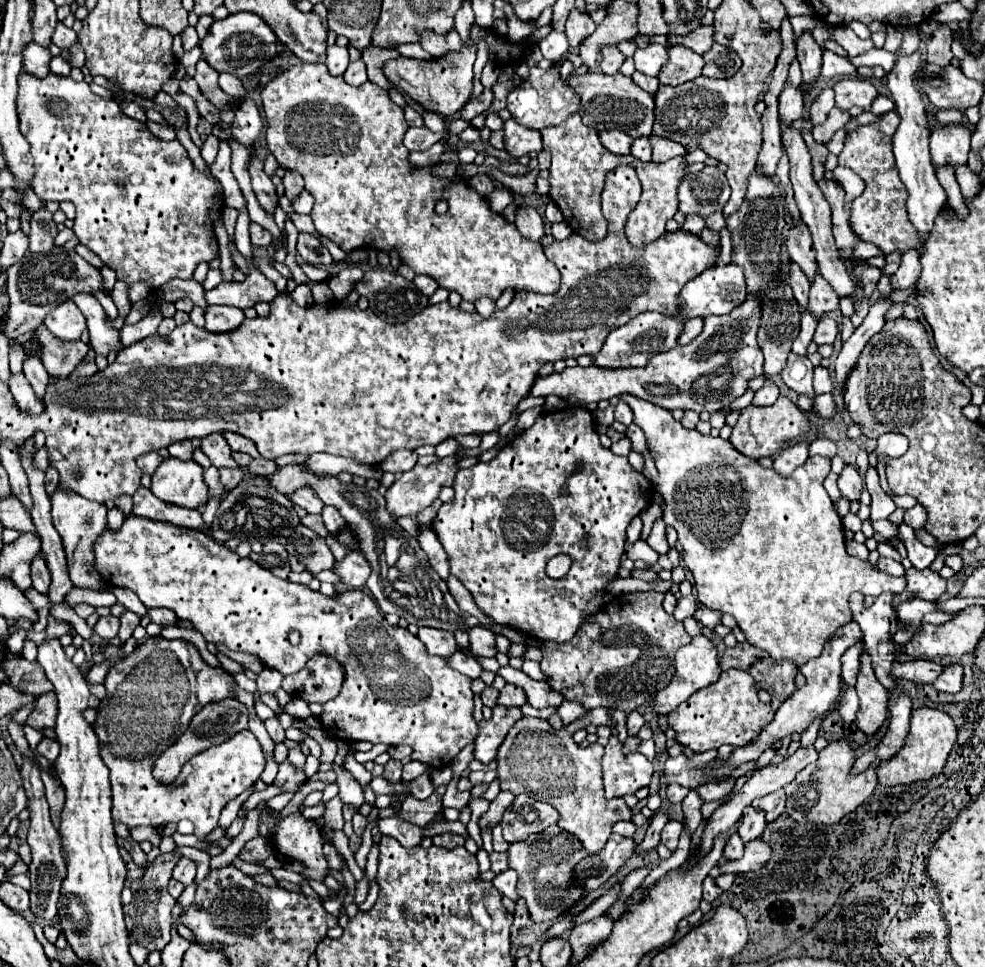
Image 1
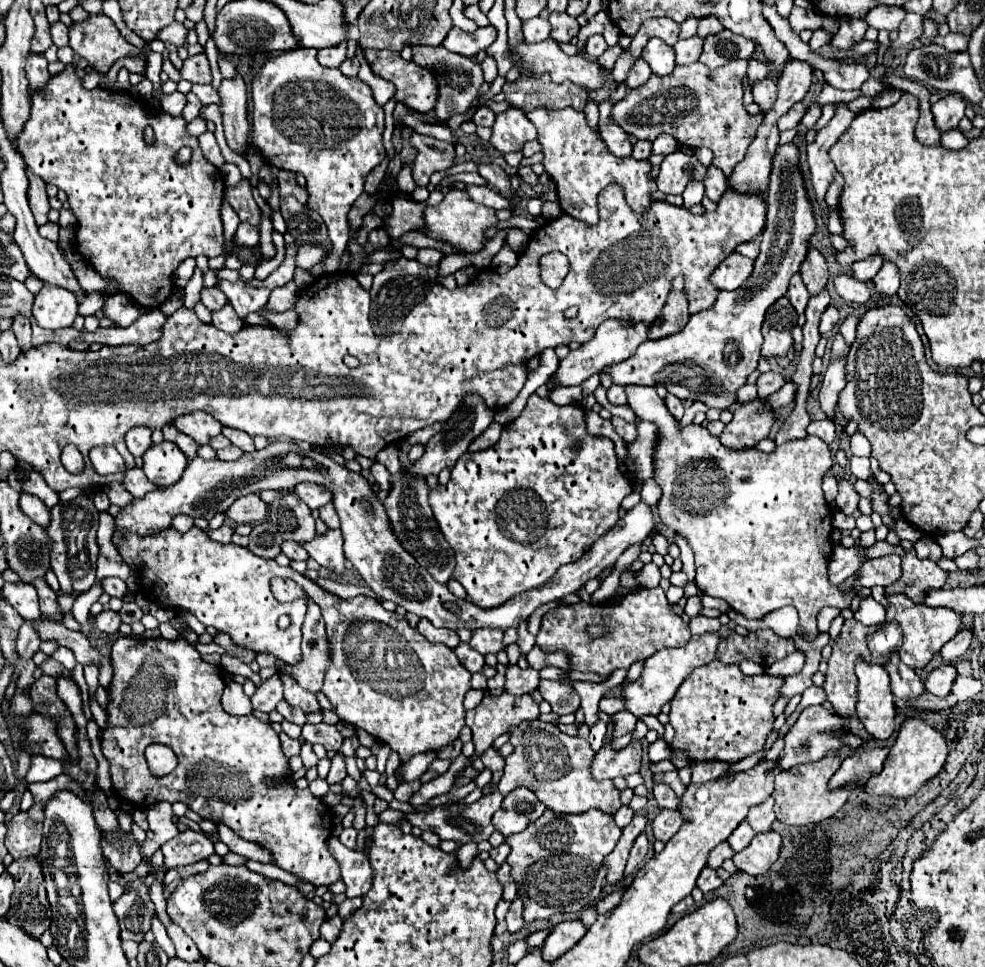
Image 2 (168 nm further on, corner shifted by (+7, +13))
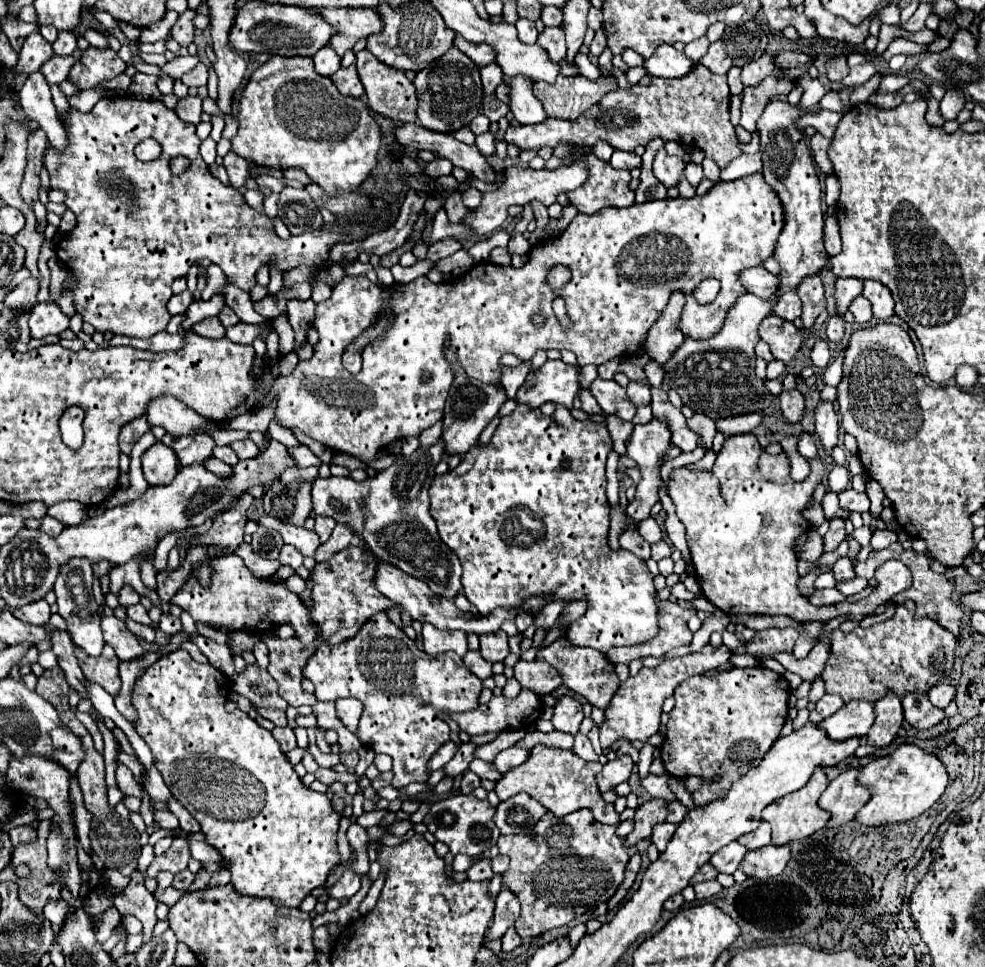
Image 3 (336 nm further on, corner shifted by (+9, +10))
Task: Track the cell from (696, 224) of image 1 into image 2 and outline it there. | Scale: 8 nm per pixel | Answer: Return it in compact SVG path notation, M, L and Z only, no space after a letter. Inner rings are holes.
M692 180L688 186L686 186L686 190L684 190L684 206L686 208L690 208L690 206L694 206L694 204L700 204L700 200L702 200L702 196L704 196L704 184L702 182L698 182L698 180Z

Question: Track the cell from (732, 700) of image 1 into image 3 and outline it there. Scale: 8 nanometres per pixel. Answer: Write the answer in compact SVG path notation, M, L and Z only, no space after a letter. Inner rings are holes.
M734 667L714 673L712 677L704 673L692 675L676 687L676 705L670 711L670 721L666 725L668 735L664 737L660 753L670 775L698 775L706 779L706 785L692 793L696 805L720 799L740 775L762 761L788 717L788 695L782 675L764 667ZM714 775L722 779L710 783Z

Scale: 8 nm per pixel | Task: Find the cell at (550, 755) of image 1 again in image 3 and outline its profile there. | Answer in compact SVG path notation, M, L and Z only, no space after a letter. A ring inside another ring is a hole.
M534 745L530 749L528 759L522 765L506 771L502 775L502 779L496 781L496 789L494 791L500 797L500 801L506 801L508 797L524 791L524 793L532 795L536 801L540 801L556 817L564 817L568 813L574 813L574 811L586 807L586 809L590 809L594 813L596 821L608 823L608 825L618 825L620 823L620 815L616 813L612 803L606 803L602 799L602 793L600 793L600 789L596 785L596 773L598 771L602 771L600 763L584 761L572 749Z

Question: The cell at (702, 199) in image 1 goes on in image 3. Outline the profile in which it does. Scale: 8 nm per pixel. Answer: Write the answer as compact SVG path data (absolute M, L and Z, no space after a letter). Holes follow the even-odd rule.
M664 149L658 151L656 159L654 159L654 175L656 179L666 187L678 187L680 183L680 177L686 169L686 163L680 159L680 157L668 157L664 153Z

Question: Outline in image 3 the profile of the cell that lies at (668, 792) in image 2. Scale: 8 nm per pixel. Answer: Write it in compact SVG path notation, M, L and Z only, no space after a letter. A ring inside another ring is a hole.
M668 801L668 817L666 817L666 821L680 823L684 815L686 815L686 807L680 801Z

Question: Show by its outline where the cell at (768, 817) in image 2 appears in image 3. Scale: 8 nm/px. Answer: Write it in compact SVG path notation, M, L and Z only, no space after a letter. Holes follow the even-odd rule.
M762 821L756 831L740 837L740 843L744 843L746 849L756 849L756 847L768 845L770 843L770 825L768 825L768 821Z

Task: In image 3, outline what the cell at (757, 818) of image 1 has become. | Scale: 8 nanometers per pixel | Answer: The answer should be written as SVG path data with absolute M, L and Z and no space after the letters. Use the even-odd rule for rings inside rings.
M732 841L728 843L724 849L720 849L712 859L710 863L720 871L720 873L734 873L742 861L746 853L746 847L740 843L740 841Z

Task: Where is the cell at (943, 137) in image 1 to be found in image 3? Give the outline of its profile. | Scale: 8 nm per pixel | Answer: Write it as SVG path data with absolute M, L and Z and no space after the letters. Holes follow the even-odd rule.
M948 89L944 99L940 101L940 115L946 121L954 121L956 115L964 109L964 103L966 103L966 97L964 93L960 93L960 89Z

